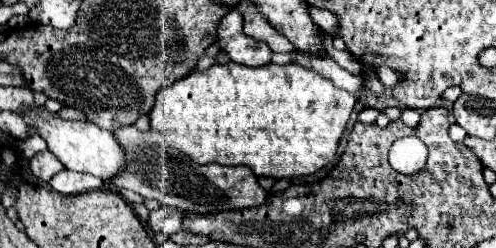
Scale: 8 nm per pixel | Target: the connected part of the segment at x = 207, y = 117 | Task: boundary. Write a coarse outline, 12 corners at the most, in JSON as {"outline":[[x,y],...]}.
{"outline":[[231,61],[161,89],[151,127],[201,165],[281,179],[333,159],[351,93]]}

